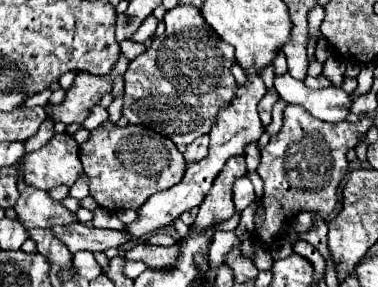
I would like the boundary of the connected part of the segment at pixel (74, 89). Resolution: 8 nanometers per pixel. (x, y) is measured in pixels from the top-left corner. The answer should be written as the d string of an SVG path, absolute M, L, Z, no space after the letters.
M120 56L116 62L112 74L108 76L92 76L88 72L80 72L74 78L74 84L66 90L62 104L48 104L46 114L52 122L64 122L68 124L80 124L90 114L92 106L100 102L100 96L112 88L112 82L116 76L122 76L128 68L128 60Z

